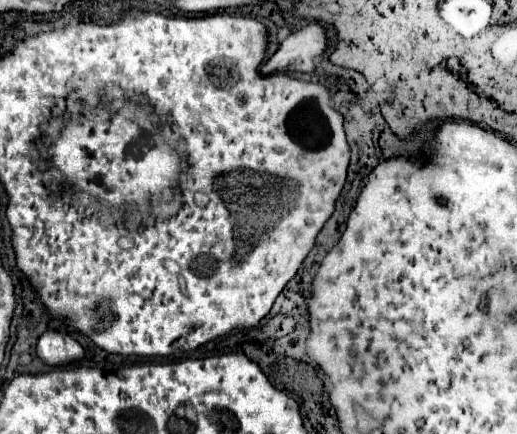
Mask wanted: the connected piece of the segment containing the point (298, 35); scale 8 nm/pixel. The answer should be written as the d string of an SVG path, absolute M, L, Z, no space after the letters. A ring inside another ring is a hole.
M316 22L304 26L298 32L292 32L280 48L274 52L274 56L262 66L262 74L272 72L312 72L312 60L320 56L326 48L326 36L324 28Z

